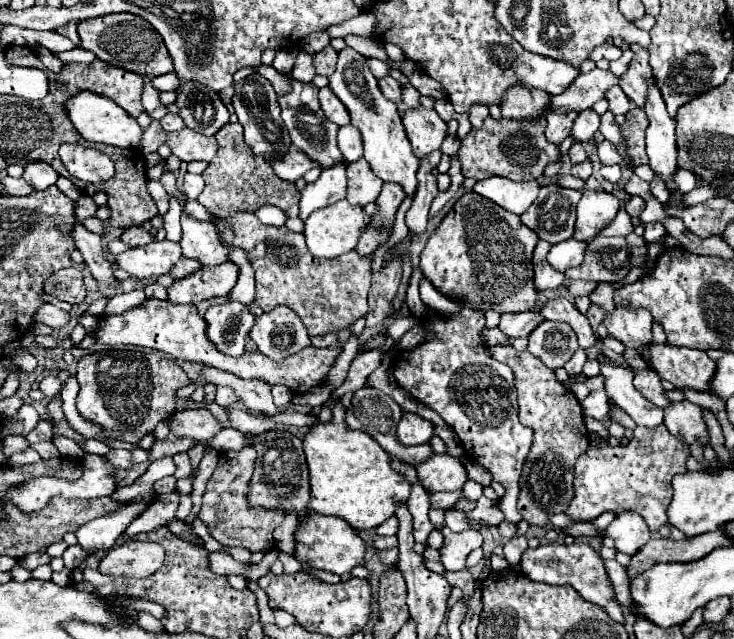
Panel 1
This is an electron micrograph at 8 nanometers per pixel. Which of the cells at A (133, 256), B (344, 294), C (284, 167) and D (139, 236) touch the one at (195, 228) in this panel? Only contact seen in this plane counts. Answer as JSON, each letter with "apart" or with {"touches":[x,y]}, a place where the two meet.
{"A":{"touches":[181,249]},"B":{"touches":[218,233]},"C":"apart","D":"apart"}

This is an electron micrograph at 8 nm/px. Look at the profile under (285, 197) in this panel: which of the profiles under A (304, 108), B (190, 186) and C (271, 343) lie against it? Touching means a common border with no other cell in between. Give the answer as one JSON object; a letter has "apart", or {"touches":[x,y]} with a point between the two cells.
{"A":"apart","B":{"touches":[202,188]},"C":"apart"}

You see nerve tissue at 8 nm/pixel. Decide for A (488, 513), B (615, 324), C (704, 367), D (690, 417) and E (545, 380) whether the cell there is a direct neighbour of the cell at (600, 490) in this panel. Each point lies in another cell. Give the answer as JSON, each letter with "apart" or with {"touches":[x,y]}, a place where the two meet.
{"A":"apart","B":"apart","C":"apart","D":{"touches":[673,435]},"E":{"touches":[574,478]}}

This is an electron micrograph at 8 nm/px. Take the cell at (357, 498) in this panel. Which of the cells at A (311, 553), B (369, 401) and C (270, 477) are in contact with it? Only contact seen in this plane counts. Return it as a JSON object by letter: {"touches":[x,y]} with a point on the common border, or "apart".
{"A":{"touches":[335,516]},"B":{"touches":[368,433]},"C":{"touches":[308,472]}}

